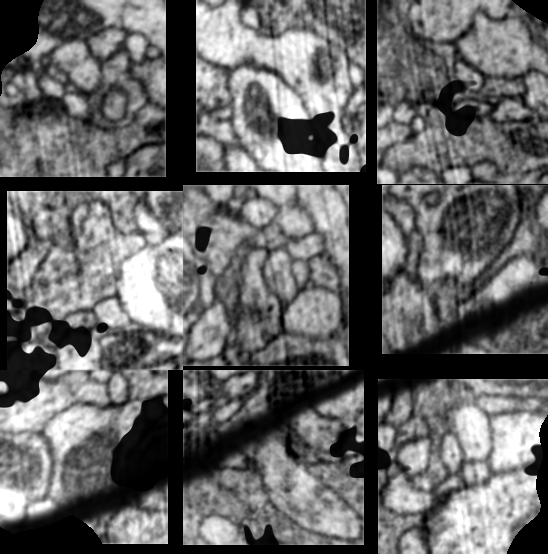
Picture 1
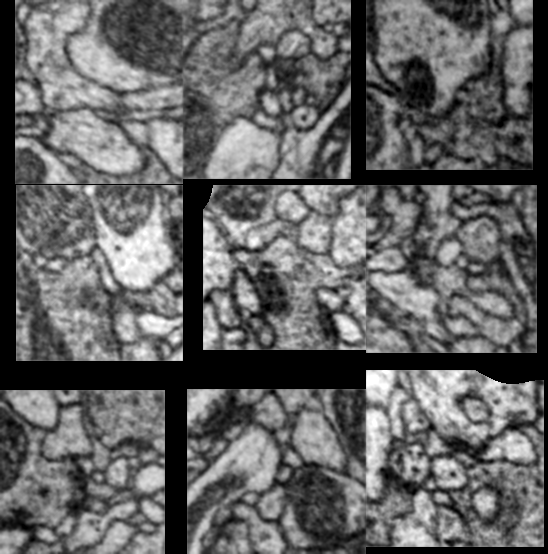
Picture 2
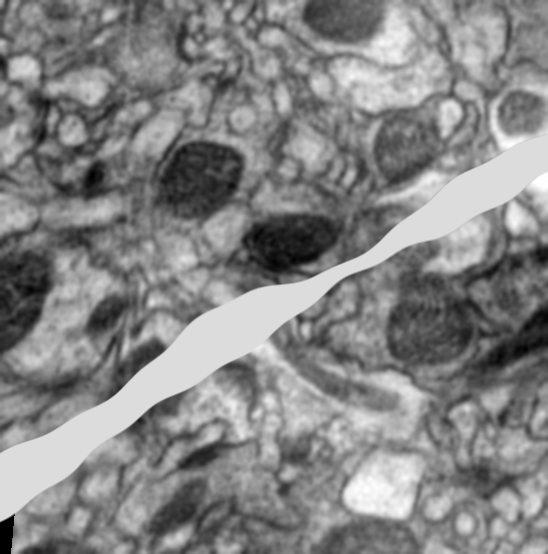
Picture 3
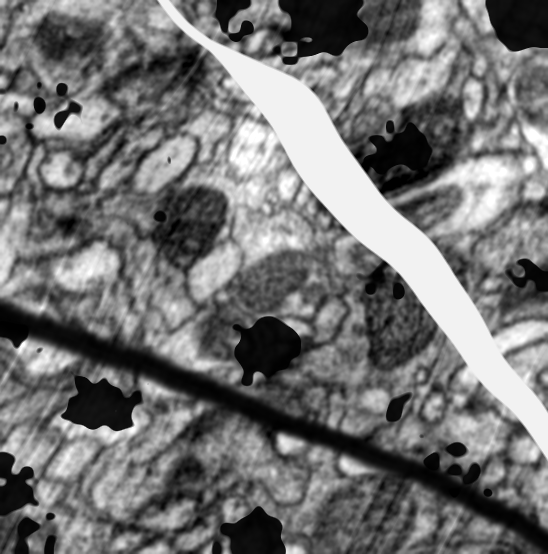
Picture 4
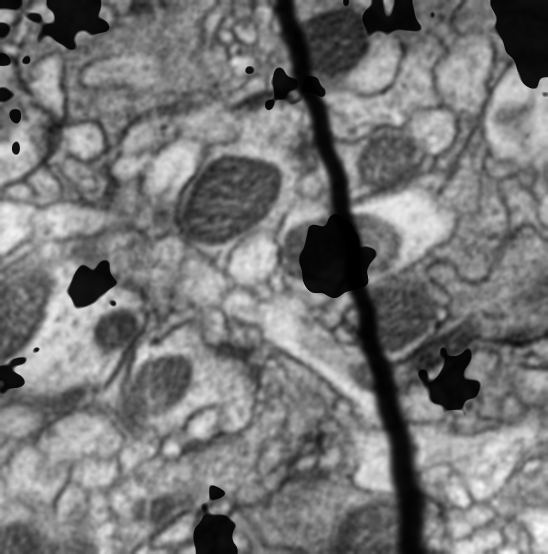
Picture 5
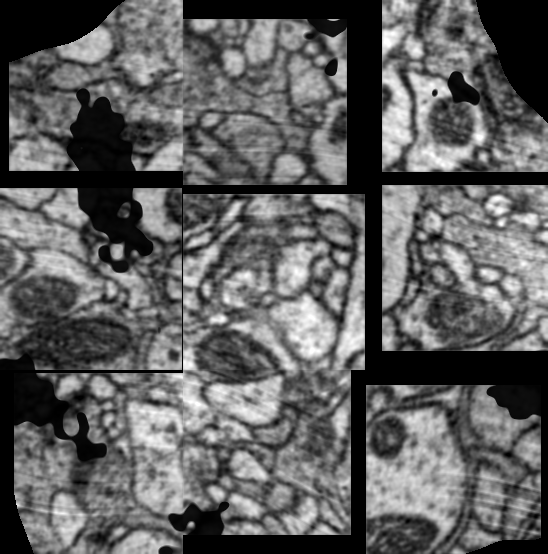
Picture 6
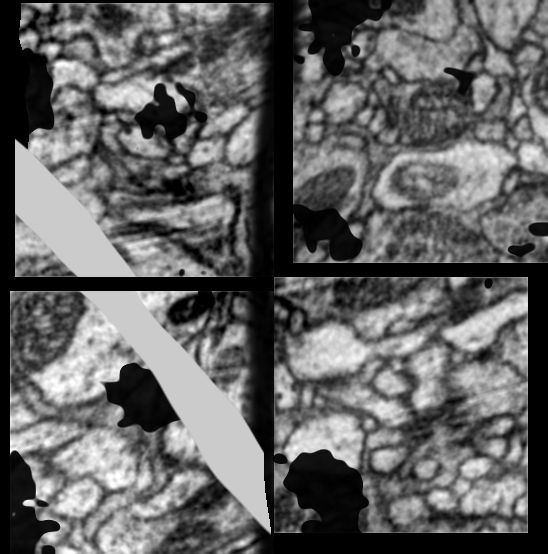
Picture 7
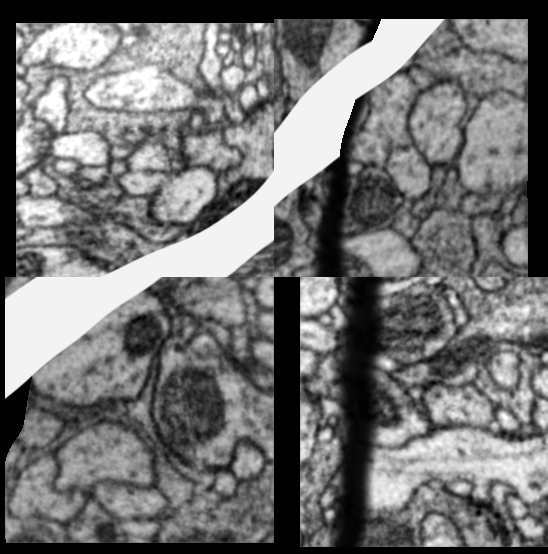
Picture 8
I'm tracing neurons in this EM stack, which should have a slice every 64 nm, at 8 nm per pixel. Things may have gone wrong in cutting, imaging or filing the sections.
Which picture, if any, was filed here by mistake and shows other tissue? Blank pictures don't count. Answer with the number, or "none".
none

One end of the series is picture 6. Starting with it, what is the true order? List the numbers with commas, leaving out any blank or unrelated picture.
6, 1, 8, 5, 2, 3, 7, 4

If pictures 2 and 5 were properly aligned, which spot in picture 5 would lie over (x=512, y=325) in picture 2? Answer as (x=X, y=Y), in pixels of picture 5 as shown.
(x=506, y=353)

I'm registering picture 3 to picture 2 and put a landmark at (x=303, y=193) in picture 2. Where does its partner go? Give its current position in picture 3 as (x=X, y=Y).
(x=61, y=518)

